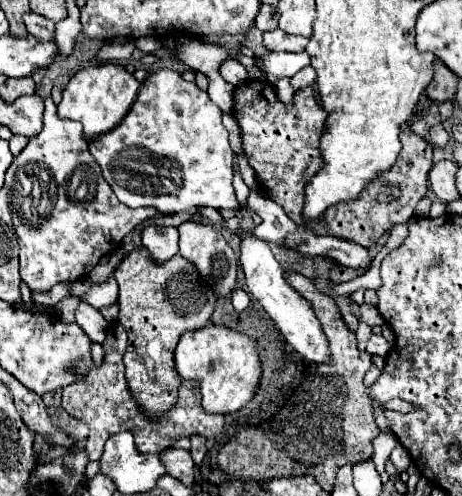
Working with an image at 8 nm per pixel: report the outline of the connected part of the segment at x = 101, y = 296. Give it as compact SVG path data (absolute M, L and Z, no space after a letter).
M110 275L104 283L100 285L94 285L90 283L88 279L84 281L74 281L74 287L72 287L72 295L74 297L80 297L82 301L90 303L92 307L112 307L118 299L118 283L114 279L114 275Z

